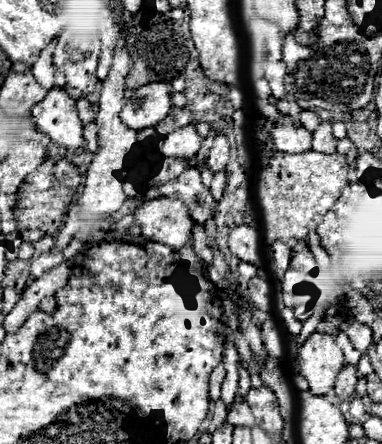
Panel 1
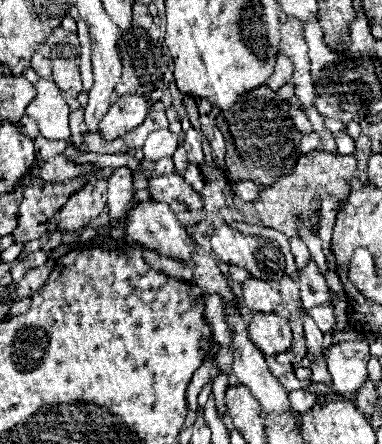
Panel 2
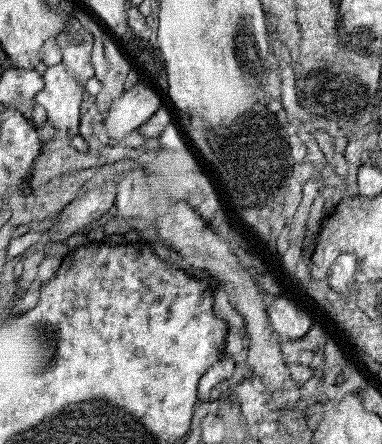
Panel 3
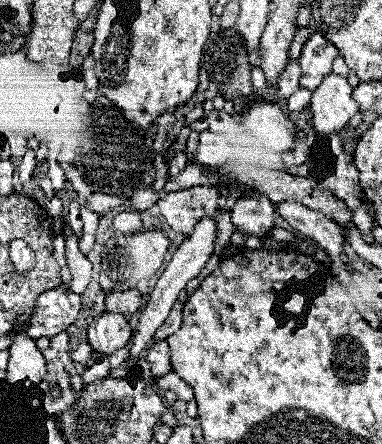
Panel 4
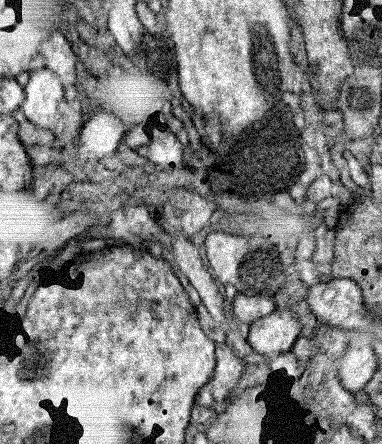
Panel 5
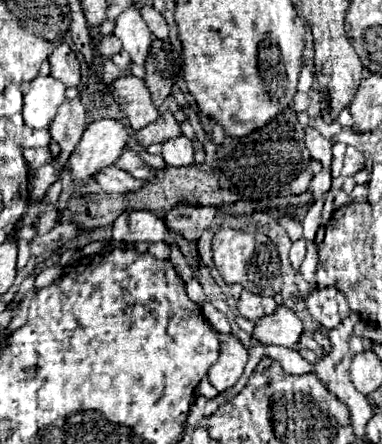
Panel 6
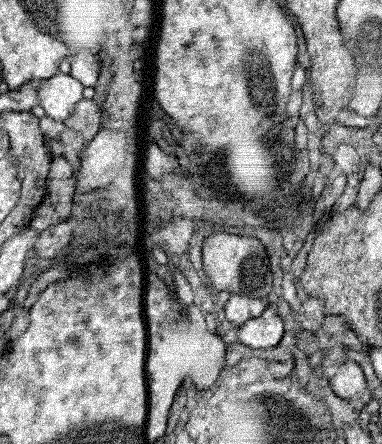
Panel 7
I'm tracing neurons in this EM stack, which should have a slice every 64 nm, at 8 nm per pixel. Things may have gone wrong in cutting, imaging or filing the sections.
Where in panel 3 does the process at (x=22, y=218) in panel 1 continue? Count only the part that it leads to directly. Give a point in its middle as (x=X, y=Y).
(x=53, y=197)

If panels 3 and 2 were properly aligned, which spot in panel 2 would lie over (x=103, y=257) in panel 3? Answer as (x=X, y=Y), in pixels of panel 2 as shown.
(x=94, y=262)

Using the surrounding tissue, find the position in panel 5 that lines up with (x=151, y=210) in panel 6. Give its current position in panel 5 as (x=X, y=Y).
(x=147, y=212)

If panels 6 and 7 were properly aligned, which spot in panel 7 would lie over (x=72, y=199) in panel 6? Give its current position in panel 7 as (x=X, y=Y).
(x=87, y=193)

